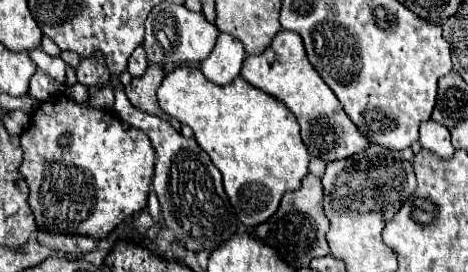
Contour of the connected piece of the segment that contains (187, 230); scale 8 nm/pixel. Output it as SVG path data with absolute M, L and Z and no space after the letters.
M119 85L119 89L115 91L113 109L121 121L145 131L145 135L151 139L151 145L157 153L153 189L161 205L163 225L173 231L175 239L181 241L185 249L193 253L207 251L211 255L213 249L219 249L235 235L239 219L235 213L231 217L231 203L223 191L221 173L211 163L209 155L197 145L195 139L185 139L161 117L135 109L129 103L123 85Z

